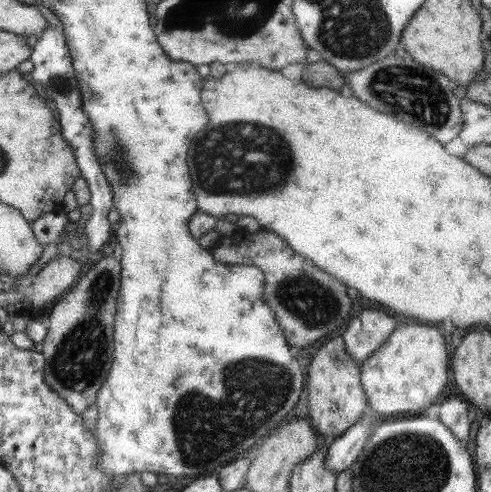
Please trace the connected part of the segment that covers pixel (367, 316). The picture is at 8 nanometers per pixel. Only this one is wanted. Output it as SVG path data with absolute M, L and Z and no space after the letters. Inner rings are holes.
M377 310L359 312L342 334L346 350L351 360L361 363L377 351L389 338L395 322Z

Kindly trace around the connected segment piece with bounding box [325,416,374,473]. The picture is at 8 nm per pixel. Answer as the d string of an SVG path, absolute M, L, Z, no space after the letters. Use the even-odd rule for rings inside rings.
M363 416L363 420L359 420L357 424L347 428L347 431L343 432L341 436L329 439L327 454L325 454L327 470L340 473L345 468L350 468L350 464L361 453L361 449L363 449L363 445L365 445L373 427L373 420Z

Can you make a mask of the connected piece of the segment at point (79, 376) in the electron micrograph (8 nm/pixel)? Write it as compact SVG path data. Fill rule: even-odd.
M114 256L102 257L60 298L48 315L49 327L41 342L41 353L46 358L43 381L71 404L75 413L81 414L95 404L99 388L109 372L113 356L113 316L117 312L120 283L120 260Z

